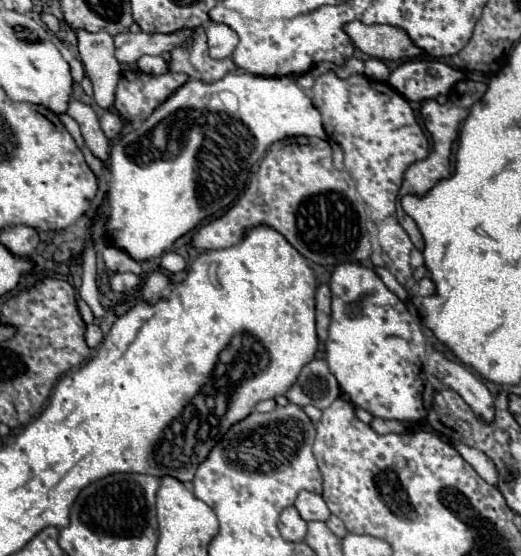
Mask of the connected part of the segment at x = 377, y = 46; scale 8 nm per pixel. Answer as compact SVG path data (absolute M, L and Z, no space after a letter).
M359 21L347 23L345 33L351 37L355 47L363 53L383 59L383 61L399 61L399 59L417 59L425 55L421 47L417 47L407 31L391 25L363 25Z

